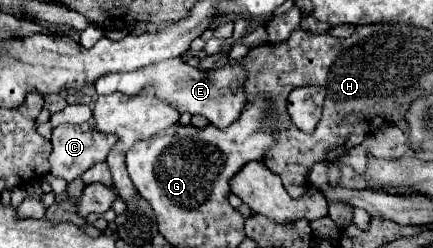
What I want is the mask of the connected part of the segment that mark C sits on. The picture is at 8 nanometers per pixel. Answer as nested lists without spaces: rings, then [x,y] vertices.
[[[91,122],[85,124],[61,124],[53,130],[51,136],[51,144],[53,144],[53,152],[49,156],[49,164],[51,164],[51,174],[55,178],[63,178],[63,180],[75,180],[79,178],[85,170],[89,170],[91,166],[95,166],[97,162],[103,162],[109,154],[109,150],[115,144],[115,136],[111,134],[99,134]]]

